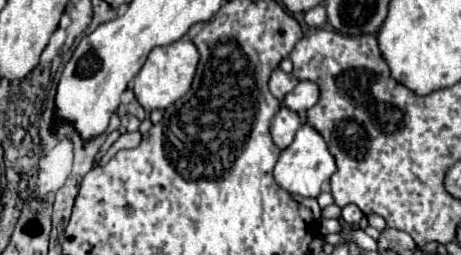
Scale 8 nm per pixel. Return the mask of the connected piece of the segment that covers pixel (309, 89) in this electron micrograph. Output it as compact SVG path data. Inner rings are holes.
M300 81L296 85L296 89L292 93L288 93L282 101L284 107L288 107L290 111L306 111L310 107L314 107L318 103L318 85L314 85L314 81Z

